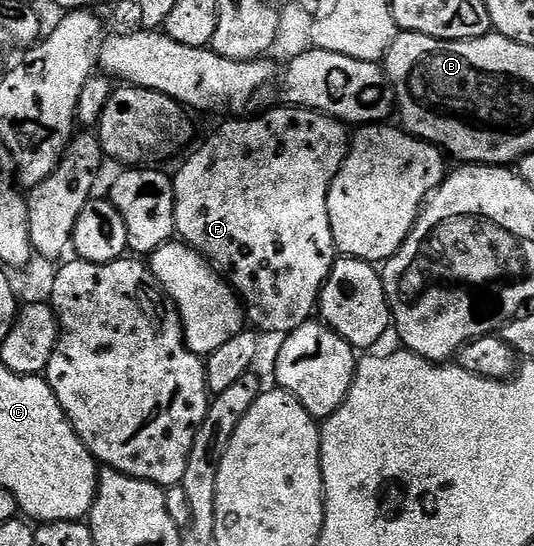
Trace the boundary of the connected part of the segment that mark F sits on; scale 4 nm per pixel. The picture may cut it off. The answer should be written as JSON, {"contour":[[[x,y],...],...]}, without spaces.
{"contour":[[[277,107],[262,113],[259,117],[250,117],[247,121],[242,119],[230,119],[227,125],[222,125],[186,162],[182,170],[173,174],[174,202],[176,203],[176,223],[174,224],[177,236],[186,242],[225,278],[227,284],[241,298],[248,321],[255,330],[266,333],[282,333],[289,335],[295,329],[311,320],[315,316],[320,305],[322,285],[328,279],[330,269],[336,260],[336,250],[332,239],[332,227],[328,219],[328,191],[332,187],[332,179],[340,171],[340,167],[346,162],[348,152],[347,126],[335,117],[329,117],[318,113],[314,109],[299,109],[297,107]]]}

